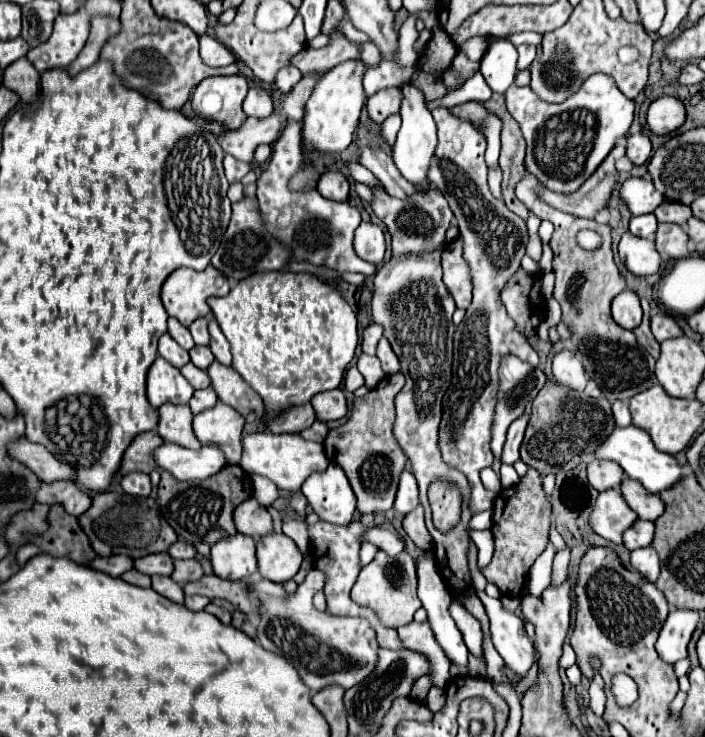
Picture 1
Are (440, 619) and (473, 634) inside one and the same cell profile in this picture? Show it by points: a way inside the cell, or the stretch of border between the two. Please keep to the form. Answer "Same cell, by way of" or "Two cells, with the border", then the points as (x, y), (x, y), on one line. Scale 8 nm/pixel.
Two cells, with the border (452, 601), (449, 612), (457, 628), (461, 631), (463, 640), (470, 653)

